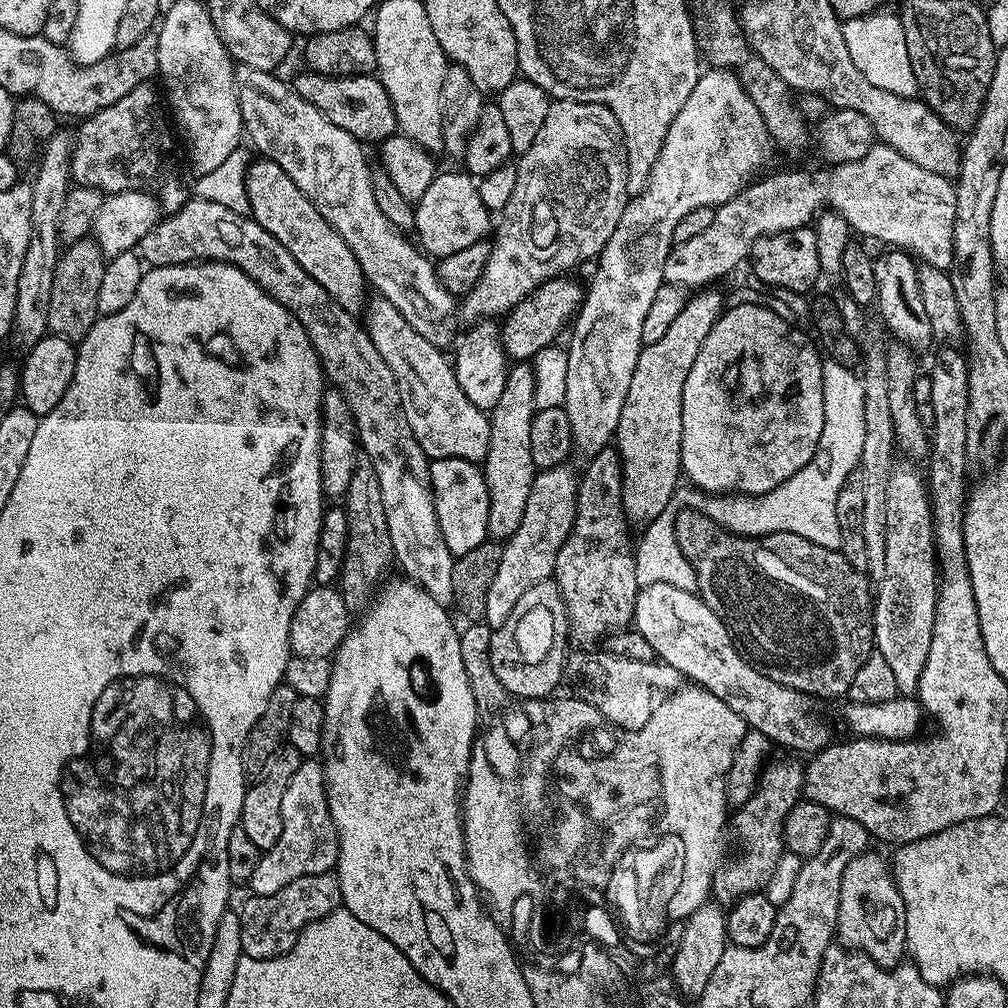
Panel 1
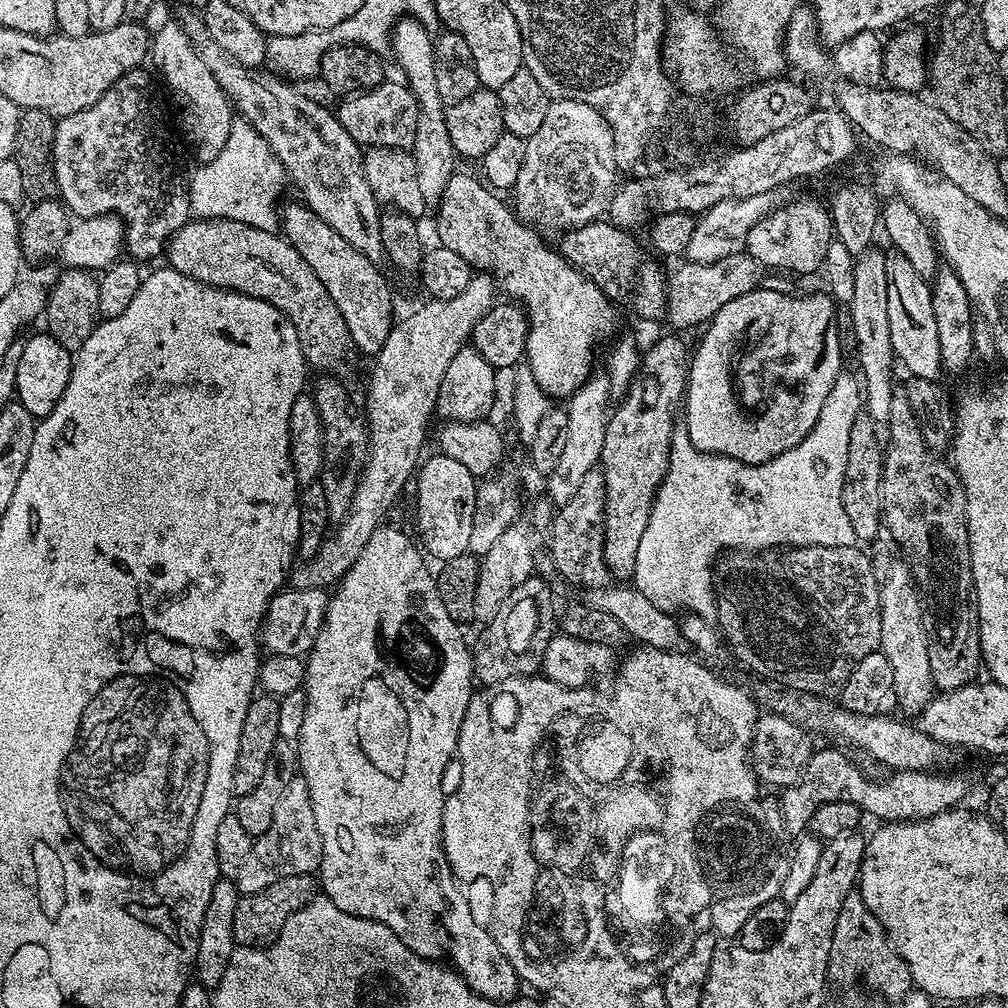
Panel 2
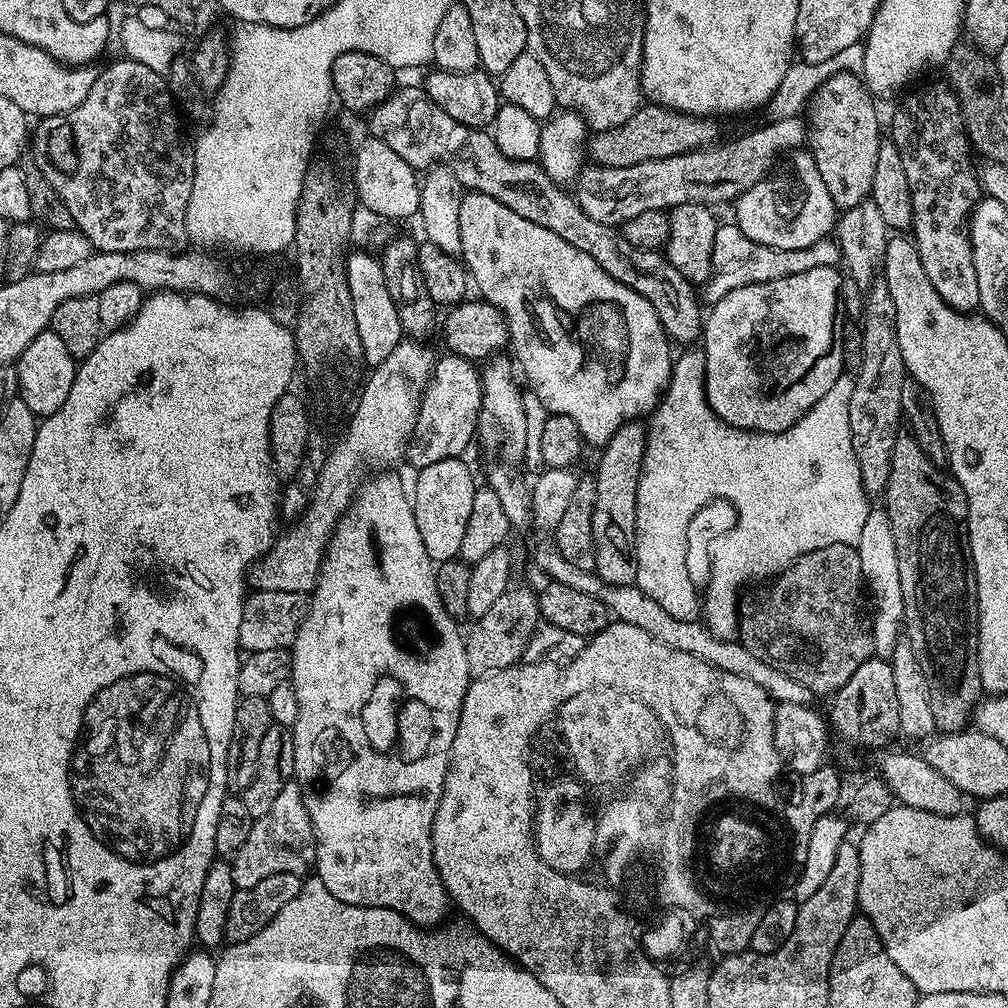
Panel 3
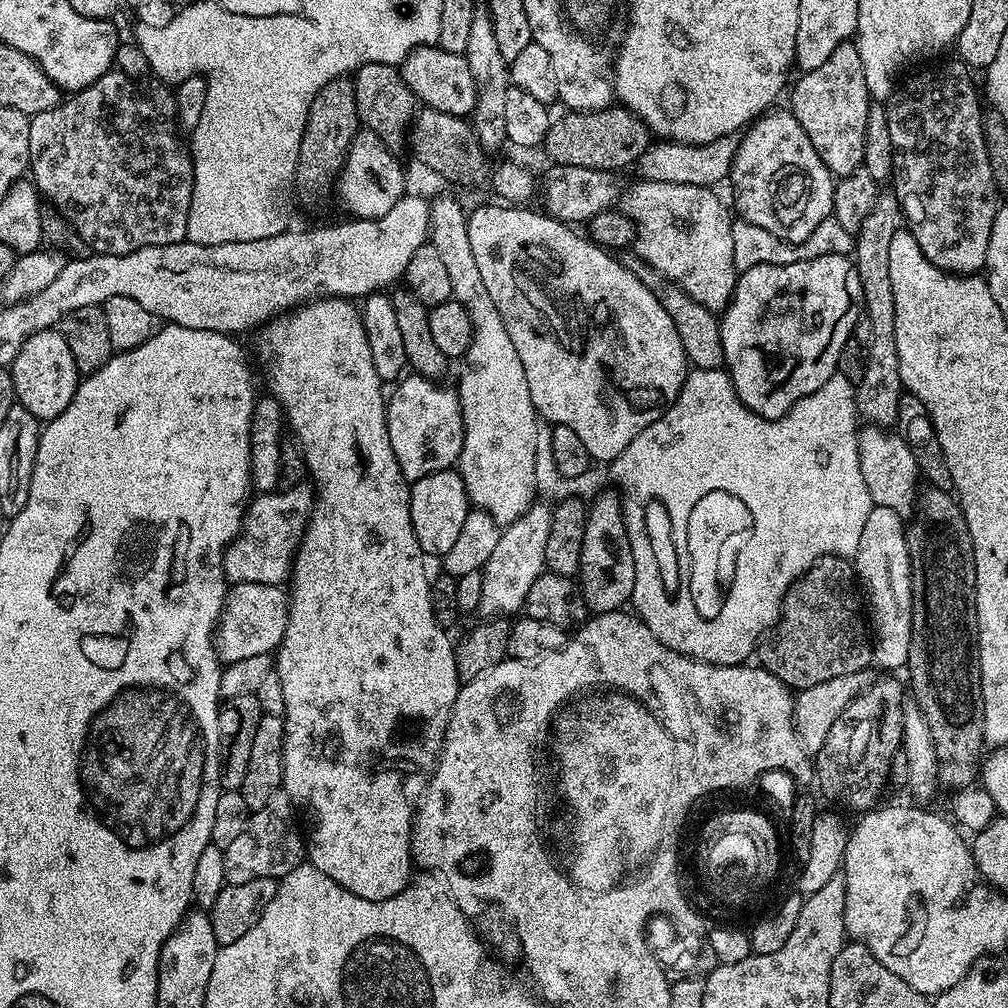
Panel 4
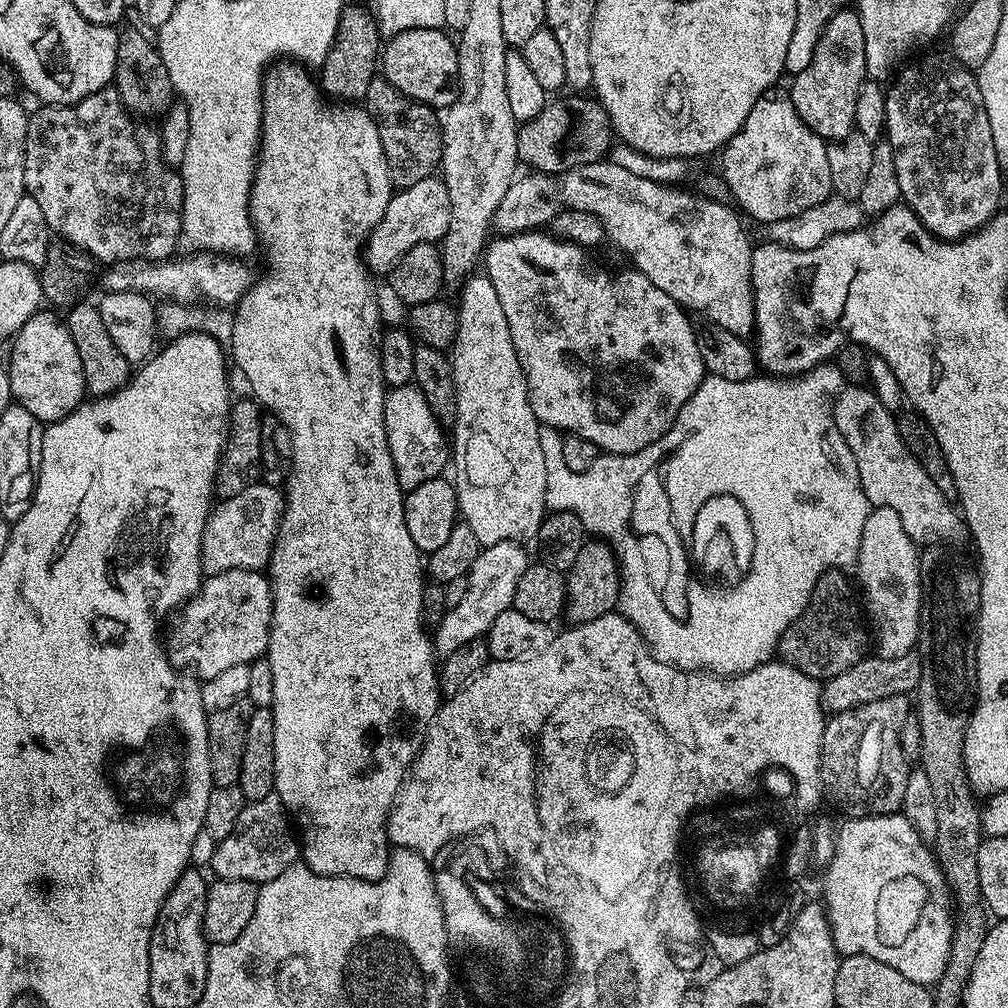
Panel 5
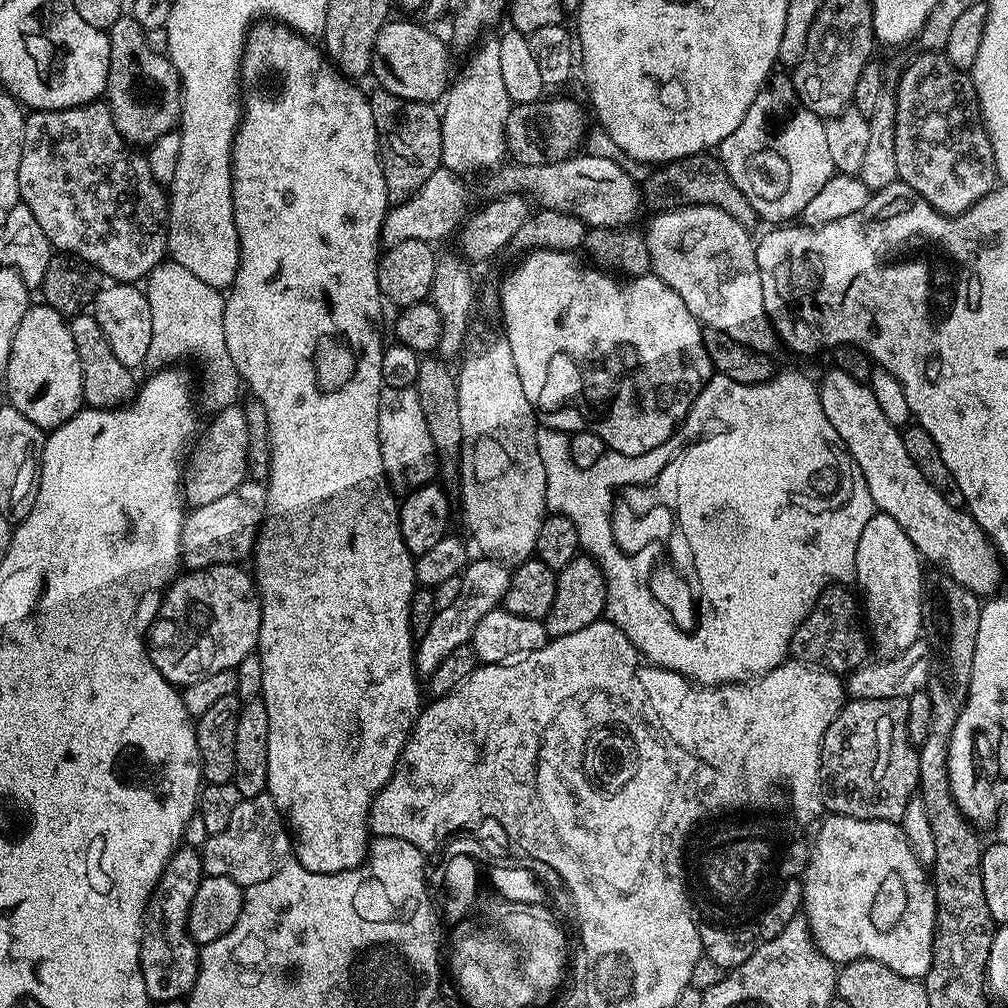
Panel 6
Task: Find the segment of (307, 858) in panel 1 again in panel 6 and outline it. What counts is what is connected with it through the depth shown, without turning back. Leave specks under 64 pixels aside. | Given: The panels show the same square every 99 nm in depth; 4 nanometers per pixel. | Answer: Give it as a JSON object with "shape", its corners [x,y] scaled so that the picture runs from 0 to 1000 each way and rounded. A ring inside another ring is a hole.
{"shape":[[[243,790],[236,804],[228,811],[228,819],[216,827],[207,829],[200,838],[198,853],[202,856],[205,868],[216,871],[228,871],[233,877],[244,882],[252,875],[264,875],[278,862],[288,849],[288,826],[279,810],[272,792],[261,790]]]}

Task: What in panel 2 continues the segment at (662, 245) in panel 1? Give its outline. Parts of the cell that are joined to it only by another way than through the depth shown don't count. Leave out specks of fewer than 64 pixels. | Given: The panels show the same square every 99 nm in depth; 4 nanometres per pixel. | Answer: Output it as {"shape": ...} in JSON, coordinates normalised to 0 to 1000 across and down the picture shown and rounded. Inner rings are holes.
{"shape":[[[599,371],[584,373],[573,388],[563,394],[562,408],[565,415],[565,424],[562,435],[562,443],[560,443],[554,459],[550,462],[550,466],[546,466],[546,470],[542,473],[542,480],[544,480],[542,492],[549,501],[555,502],[565,498],[565,494],[577,479],[579,471],[586,464],[594,461],[597,438],[601,435],[605,402],[608,400],[607,396],[609,397],[607,381]]]}

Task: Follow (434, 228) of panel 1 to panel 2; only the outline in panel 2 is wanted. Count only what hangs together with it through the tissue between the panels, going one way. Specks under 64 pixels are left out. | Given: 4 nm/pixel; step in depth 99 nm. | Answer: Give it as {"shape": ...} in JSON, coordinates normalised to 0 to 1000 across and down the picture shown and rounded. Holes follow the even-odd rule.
{"shape":[[[460,169],[453,170],[451,175],[446,177],[446,181],[442,183],[442,188],[437,197],[436,206],[432,207],[431,214],[433,214],[433,234],[435,237],[436,245],[445,246],[450,248],[450,252],[458,252],[458,256],[462,256],[462,260],[468,263],[469,267],[475,268],[477,271],[486,272],[488,277],[492,279],[495,289],[500,290],[501,295],[507,296],[511,301],[515,302],[520,307],[520,311],[524,313],[524,343],[522,346],[522,364],[528,368],[530,373],[534,375],[534,381],[538,383],[540,389],[543,389],[545,394],[563,395],[568,389],[574,387],[578,381],[581,380],[583,374],[588,372],[589,365],[587,365],[587,352],[591,349],[591,340],[594,337],[599,337],[602,333],[607,333],[611,329],[611,306],[612,303],[604,298],[603,294],[597,287],[595,287],[590,280],[579,273],[578,270],[573,269],[567,261],[557,254],[551,245],[543,246],[540,243],[540,238],[533,227],[523,223],[509,210],[507,205],[504,206],[495,198],[496,195],[479,178],[474,177],[471,179],[468,175],[463,175]]]}

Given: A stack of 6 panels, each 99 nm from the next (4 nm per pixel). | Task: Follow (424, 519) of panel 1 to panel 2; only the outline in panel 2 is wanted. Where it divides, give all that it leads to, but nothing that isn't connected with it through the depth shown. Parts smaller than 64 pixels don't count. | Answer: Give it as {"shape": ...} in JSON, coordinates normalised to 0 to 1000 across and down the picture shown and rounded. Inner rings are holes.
{"shape":[[[190,216],[168,238],[166,254],[166,265],[185,272],[196,280],[213,286],[224,286],[227,290],[239,290],[260,300],[268,300],[268,304],[276,307],[292,323],[296,339],[300,343],[303,362],[307,366],[318,365],[316,368],[321,371],[337,371],[337,368],[348,359],[349,353],[351,354],[347,327],[343,327],[343,319],[335,304],[331,304],[331,296],[323,292],[323,284],[319,284],[315,272],[308,268],[308,260],[304,260],[304,256],[300,256],[300,252],[296,252],[296,248],[292,248],[292,244],[282,237],[281,233],[253,226],[244,220]]]}

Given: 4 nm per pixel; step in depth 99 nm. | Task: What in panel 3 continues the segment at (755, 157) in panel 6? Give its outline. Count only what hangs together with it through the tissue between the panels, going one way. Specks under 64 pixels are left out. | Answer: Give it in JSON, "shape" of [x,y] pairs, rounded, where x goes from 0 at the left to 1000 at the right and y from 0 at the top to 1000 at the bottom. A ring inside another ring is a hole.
{"shape":[[[801,150],[785,152],[786,179],[763,173],[748,181],[744,188],[737,190],[730,199],[728,221],[748,240],[772,248],[796,248],[808,244],[808,240],[824,235],[831,217],[831,207],[812,173],[812,165]]]}

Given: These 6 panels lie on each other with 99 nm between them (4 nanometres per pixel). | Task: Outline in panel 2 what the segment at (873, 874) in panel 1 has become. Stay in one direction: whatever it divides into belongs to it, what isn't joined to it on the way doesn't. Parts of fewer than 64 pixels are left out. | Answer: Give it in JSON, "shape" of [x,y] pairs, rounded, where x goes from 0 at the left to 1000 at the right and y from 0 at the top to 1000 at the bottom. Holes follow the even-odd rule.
{"shape":[[[846,883],[839,895],[835,895],[835,903],[831,903],[831,915],[827,915],[827,931],[823,931],[821,970],[826,977],[845,976],[848,972],[854,972],[858,981],[866,980],[870,989],[881,994],[892,994],[906,983],[903,958],[890,946],[881,924],[875,915],[871,915],[863,899],[859,899],[852,884]]]}

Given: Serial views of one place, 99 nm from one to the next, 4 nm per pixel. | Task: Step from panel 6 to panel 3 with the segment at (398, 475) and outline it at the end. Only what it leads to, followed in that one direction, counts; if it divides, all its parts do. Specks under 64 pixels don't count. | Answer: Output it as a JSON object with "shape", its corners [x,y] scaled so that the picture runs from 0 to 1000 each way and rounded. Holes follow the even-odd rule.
{"shape":[[[440,351],[433,358],[429,373],[417,395],[417,406],[405,440],[404,459],[416,466],[431,462],[431,458],[442,458],[459,453],[460,447],[473,436],[472,424],[478,403],[477,366],[469,358]]]}

